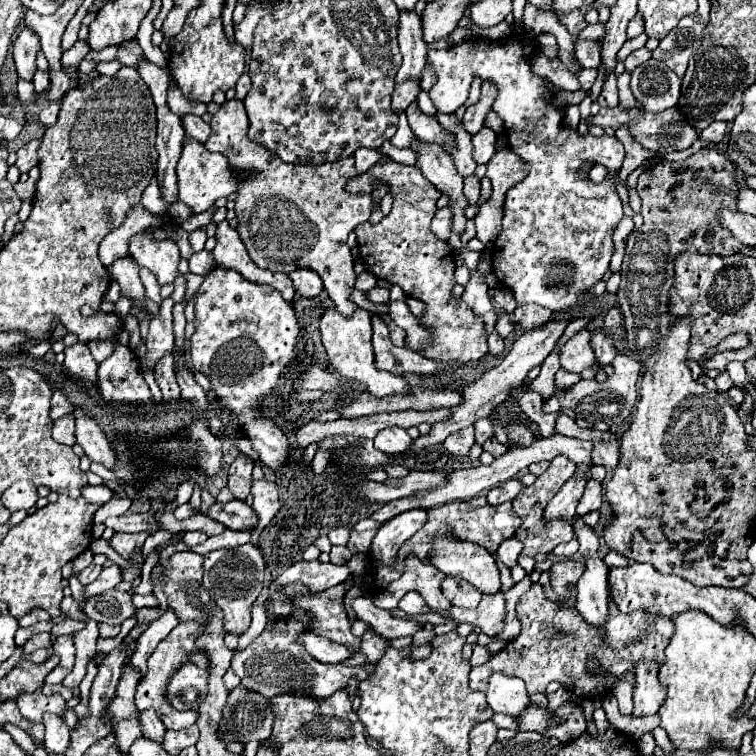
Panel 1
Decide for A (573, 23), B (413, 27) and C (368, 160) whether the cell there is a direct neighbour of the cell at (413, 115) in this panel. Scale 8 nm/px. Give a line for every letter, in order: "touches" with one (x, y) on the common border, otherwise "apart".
A: apart
B: apart
C: apart

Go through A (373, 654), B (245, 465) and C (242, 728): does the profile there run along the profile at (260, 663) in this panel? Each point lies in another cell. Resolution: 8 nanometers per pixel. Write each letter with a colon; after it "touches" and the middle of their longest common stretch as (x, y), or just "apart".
A: touches (350, 665)
B: apart
C: touches (255, 690)

